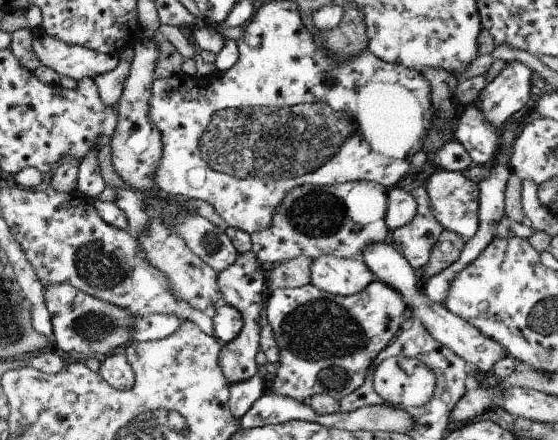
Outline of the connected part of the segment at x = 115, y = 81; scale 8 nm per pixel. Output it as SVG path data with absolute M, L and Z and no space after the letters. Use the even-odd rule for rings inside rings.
M126 48L119 55L116 69L95 77L94 81L96 82L100 97L107 106L115 104L121 98L134 56L134 48Z

